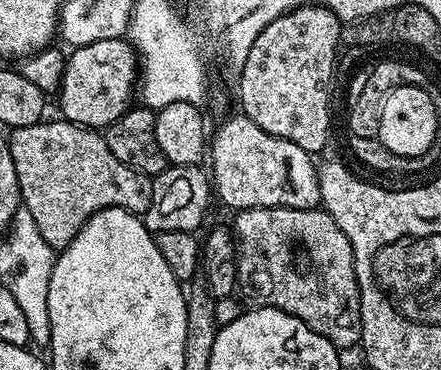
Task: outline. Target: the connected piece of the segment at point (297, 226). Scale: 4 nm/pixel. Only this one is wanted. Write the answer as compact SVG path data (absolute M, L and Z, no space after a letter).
M250 207L237 215L236 291L249 304L277 307L298 317L338 349L355 348L360 342L362 317L354 253L346 233L327 211Z

